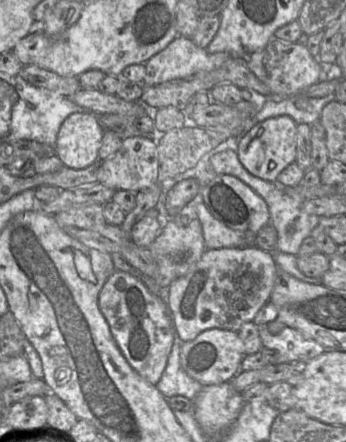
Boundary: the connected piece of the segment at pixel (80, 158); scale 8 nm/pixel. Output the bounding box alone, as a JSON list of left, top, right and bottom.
[54,113,104,168]

